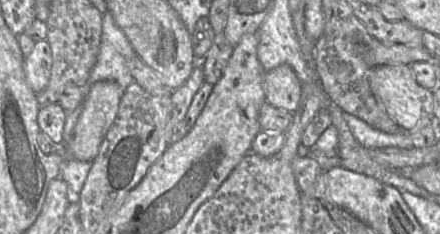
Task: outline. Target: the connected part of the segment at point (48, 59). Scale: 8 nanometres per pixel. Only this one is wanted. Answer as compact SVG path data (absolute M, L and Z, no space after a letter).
M46 40L35 42L32 52L25 57L23 69L26 82L35 94L47 86L52 66L52 52Z

